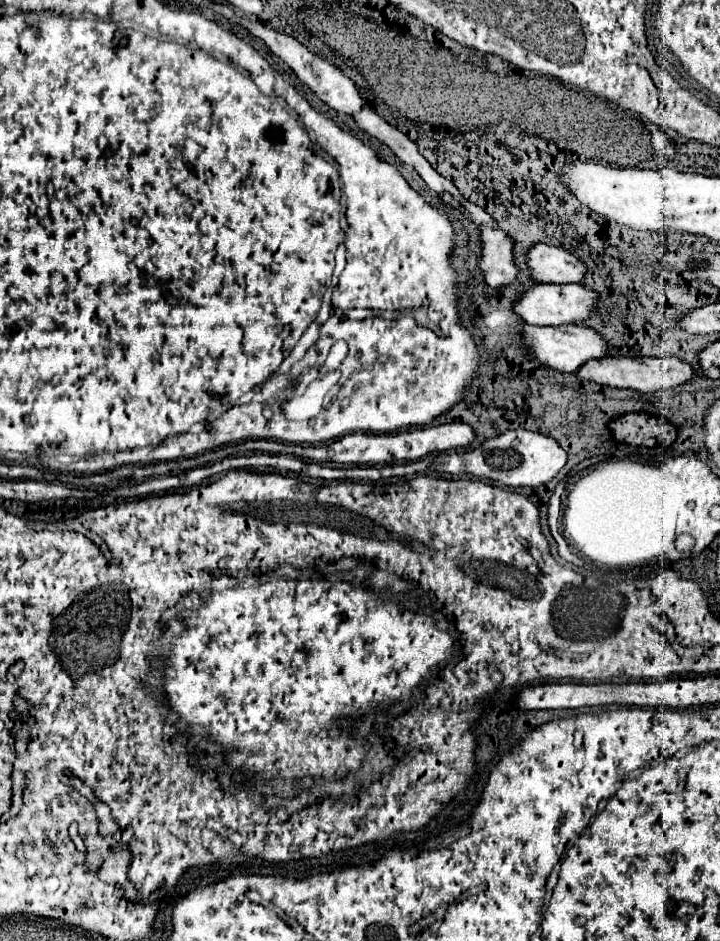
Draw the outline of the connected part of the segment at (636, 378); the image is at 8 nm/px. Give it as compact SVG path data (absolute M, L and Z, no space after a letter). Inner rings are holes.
M601 357L601 359L591 359L589 363L583 363L577 373L581 381L593 381L597 385L607 385L607 387L627 387L635 391L659 391L659 389L671 389L677 387L685 381L691 379L693 371L687 363L683 363L677 357L663 357L663 359L649 359L649 357Z

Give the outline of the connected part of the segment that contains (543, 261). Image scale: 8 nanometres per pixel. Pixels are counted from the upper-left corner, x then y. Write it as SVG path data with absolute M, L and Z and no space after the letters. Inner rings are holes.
M535 243L525 255L533 281L541 283L581 283L585 265L561 247Z

